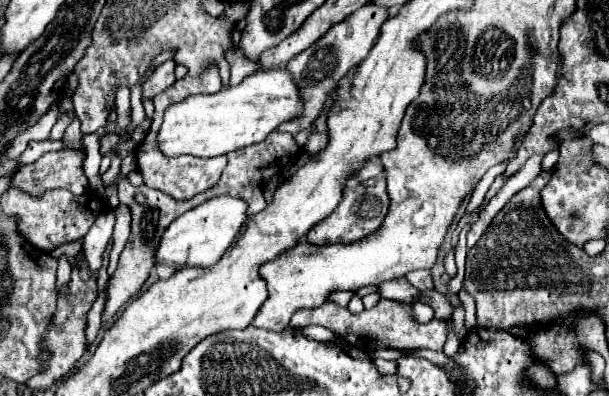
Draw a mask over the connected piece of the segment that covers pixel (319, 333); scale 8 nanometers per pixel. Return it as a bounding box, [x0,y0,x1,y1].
[302,327,338,341]

